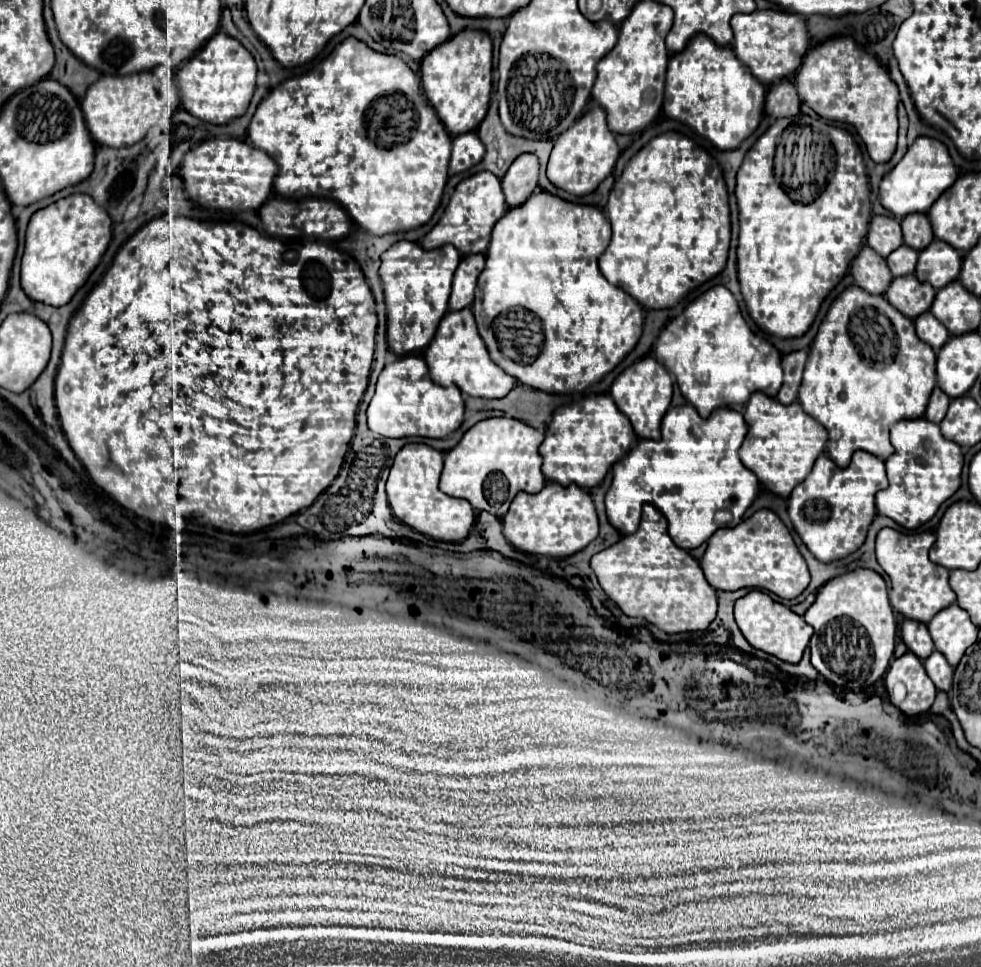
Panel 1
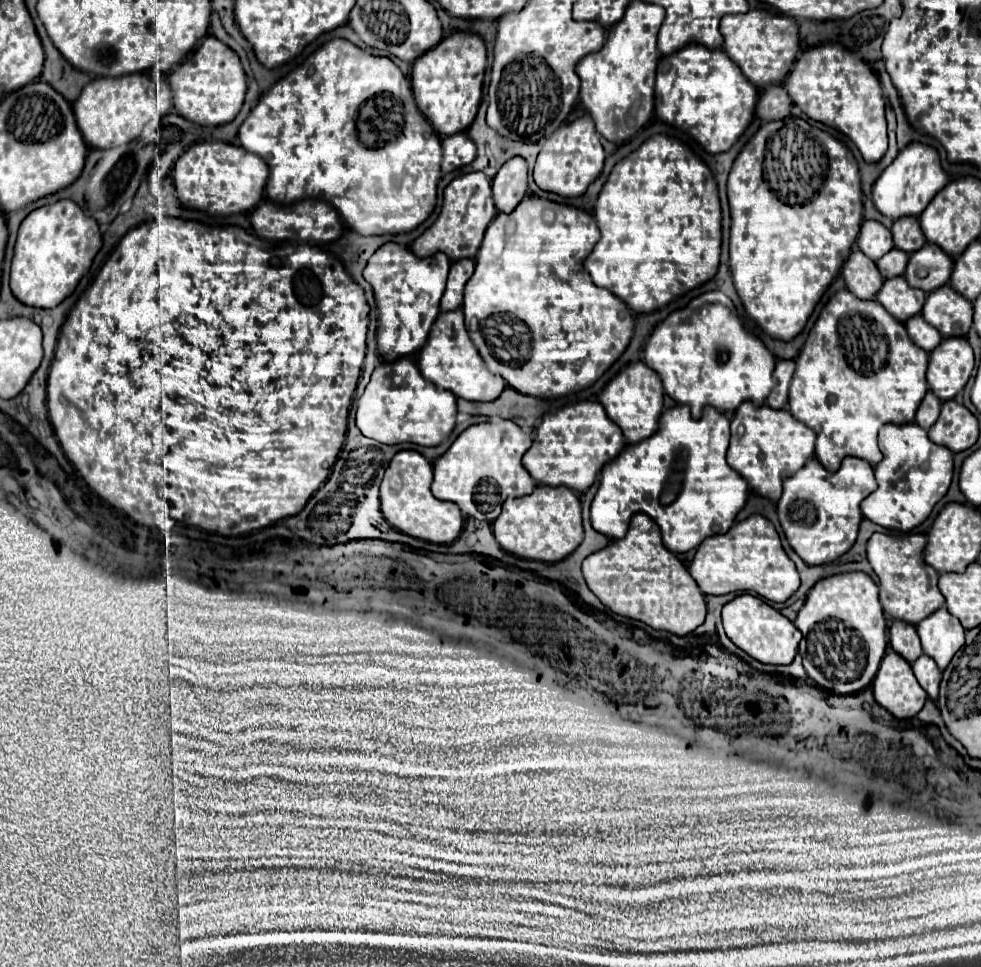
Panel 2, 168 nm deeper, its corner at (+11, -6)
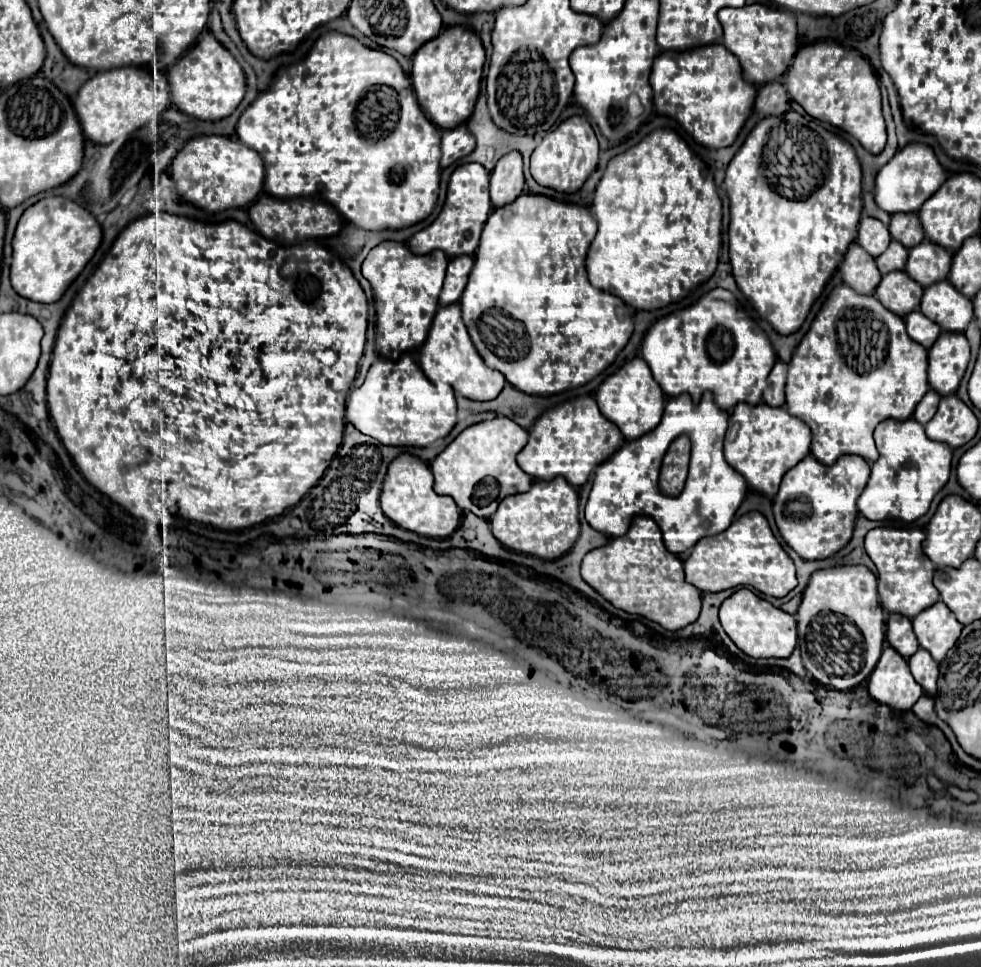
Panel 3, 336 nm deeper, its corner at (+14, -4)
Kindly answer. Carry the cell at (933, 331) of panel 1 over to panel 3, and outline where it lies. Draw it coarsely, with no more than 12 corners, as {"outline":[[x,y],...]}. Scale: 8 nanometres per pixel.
{"outline":[[919,310],[907,314],[907,334],[925,348],[941,328]]}

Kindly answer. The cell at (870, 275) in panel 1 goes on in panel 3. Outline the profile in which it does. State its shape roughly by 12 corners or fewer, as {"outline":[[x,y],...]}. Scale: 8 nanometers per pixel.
{"outline":[[853,242],[841,264],[847,286],[873,294],[881,282],[875,258]]}

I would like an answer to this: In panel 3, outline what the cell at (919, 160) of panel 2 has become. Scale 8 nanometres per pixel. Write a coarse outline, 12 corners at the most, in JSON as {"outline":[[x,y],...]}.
{"outline":[[907,144],[877,174],[875,202],[919,212],[947,172],[925,144]]}

